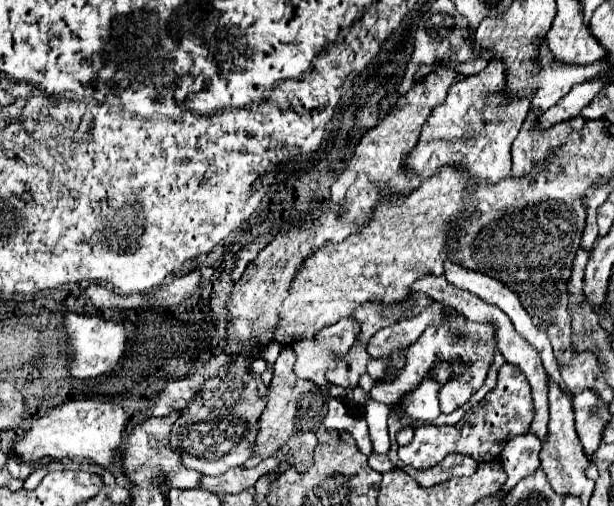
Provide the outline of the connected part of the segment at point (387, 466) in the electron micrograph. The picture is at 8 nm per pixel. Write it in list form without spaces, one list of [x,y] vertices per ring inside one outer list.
[[[372,453],[372,455],[368,457],[368,463],[370,463],[370,467],[372,467],[374,471],[378,471],[378,473],[386,473],[386,471],[394,469],[394,465],[390,463],[390,459],[388,459],[386,455],[378,455],[378,453]]]

